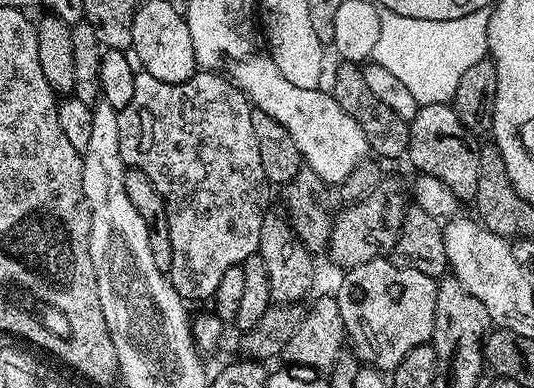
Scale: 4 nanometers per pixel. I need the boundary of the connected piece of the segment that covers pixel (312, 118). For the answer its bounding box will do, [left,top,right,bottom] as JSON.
[232,57,370,184]

